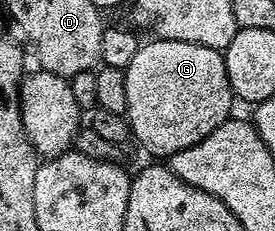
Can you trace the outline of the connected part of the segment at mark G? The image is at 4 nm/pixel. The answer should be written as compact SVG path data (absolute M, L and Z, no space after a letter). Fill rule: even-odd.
M157 37L143 42L139 46L136 57L126 68L126 84L128 85L128 105L125 118L130 119L130 131L138 138L138 143L146 151L154 155L169 157L180 153L180 149L188 149L212 129L216 129L225 119L231 118L236 98L229 85L228 70L225 68L223 52L208 49L204 45L196 45L188 41L172 41Z

